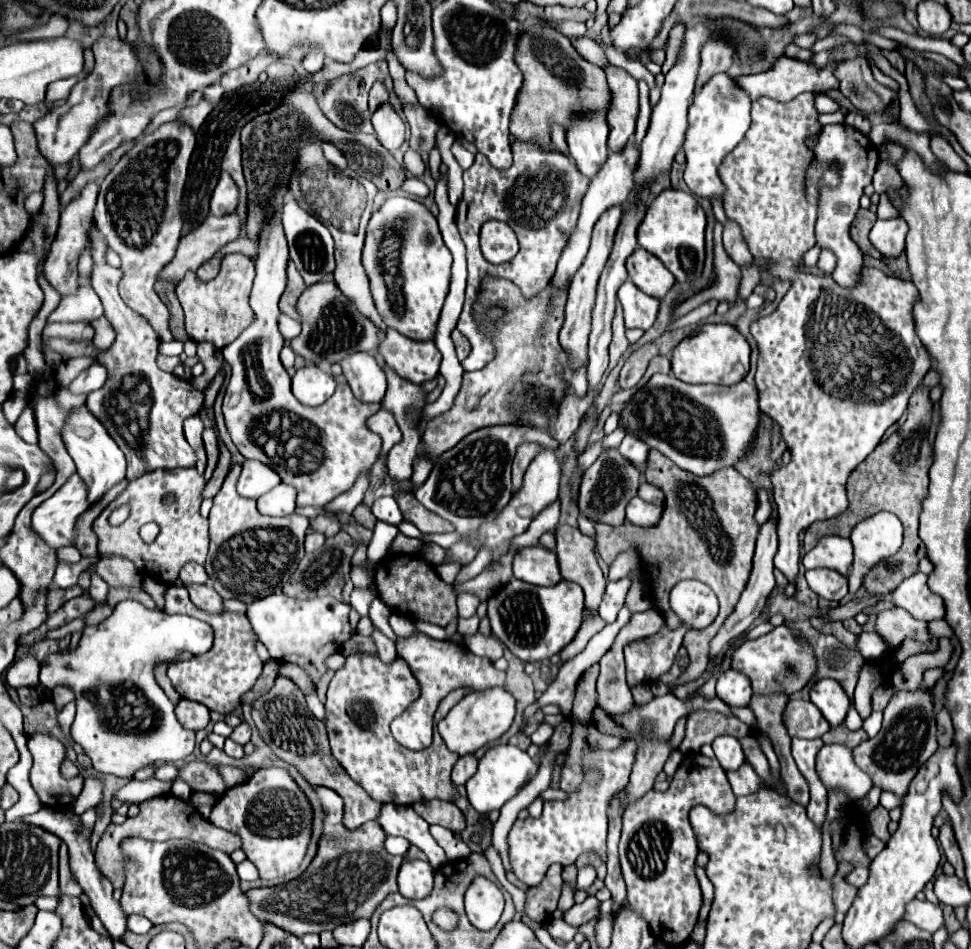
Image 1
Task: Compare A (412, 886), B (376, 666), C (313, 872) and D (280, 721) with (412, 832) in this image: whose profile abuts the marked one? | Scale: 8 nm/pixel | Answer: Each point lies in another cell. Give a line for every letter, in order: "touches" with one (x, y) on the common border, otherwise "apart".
A: touches (431, 865)
B: touches (398, 804)
C: touches (381, 827)
D: touches (378, 812)

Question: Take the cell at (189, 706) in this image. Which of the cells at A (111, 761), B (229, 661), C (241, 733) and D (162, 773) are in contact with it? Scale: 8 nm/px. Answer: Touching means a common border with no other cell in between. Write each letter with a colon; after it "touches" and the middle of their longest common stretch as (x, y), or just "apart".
A: touches (180, 722)
B: touches (198, 702)
C: apart
D: apart

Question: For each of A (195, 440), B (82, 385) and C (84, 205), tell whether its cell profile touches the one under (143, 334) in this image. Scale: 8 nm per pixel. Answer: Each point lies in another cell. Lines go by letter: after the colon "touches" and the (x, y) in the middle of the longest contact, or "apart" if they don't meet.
A: touches (187, 440)
B: touches (105, 379)
C: touches (87, 236)

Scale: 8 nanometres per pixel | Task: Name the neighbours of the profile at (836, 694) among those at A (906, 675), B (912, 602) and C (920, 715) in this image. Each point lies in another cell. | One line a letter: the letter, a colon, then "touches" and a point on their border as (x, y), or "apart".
A: apart
B: apart
C: apart

